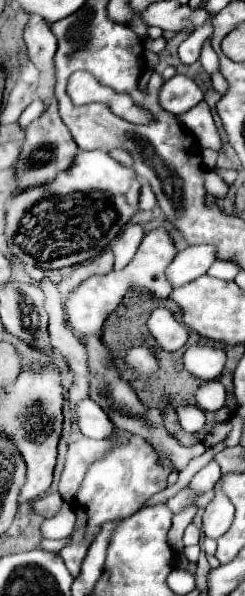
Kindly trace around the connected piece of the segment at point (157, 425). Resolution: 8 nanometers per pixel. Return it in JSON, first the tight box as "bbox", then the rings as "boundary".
{"bbox":[85,336,205,470],"boundary":[[[91,336],[85,342],[85,348],[87,348],[87,354],[89,354],[89,368],[91,368],[91,400],[95,400],[105,412],[107,416],[111,416],[111,420],[115,422],[117,428],[121,430],[127,430],[131,434],[137,434],[137,436],[143,436],[145,440],[151,440],[151,444],[161,444],[157,446],[161,452],[165,452],[167,458],[171,458],[171,462],[175,464],[175,468],[183,470],[193,458],[201,456],[205,452],[205,446],[203,444],[197,444],[197,446],[191,446],[191,448],[185,448],[181,446],[173,436],[167,434],[167,430],[163,428],[163,420],[161,420],[161,412],[159,410],[149,410],[145,408],[137,394],[131,390],[131,386],[121,380],[115,364],[111,362],[111,354],[107,352],[107,348],[101,344],[101,338],[99,336]]]}

